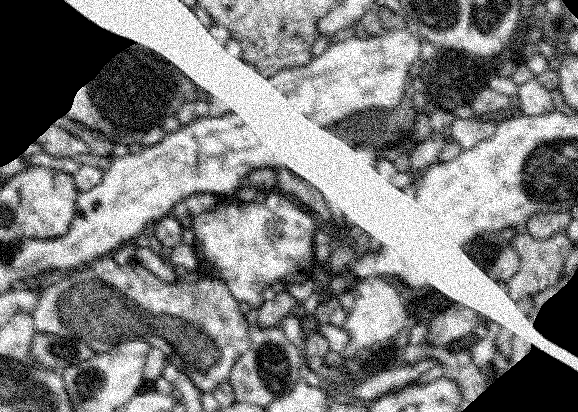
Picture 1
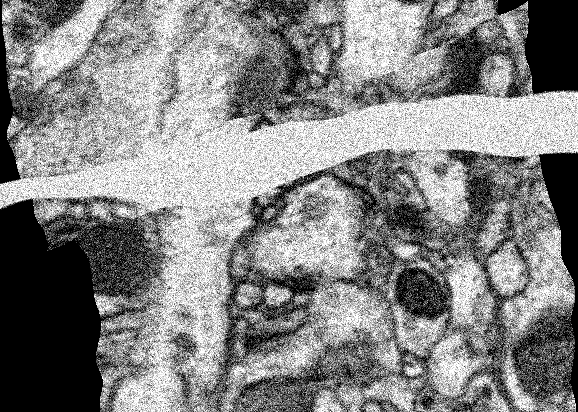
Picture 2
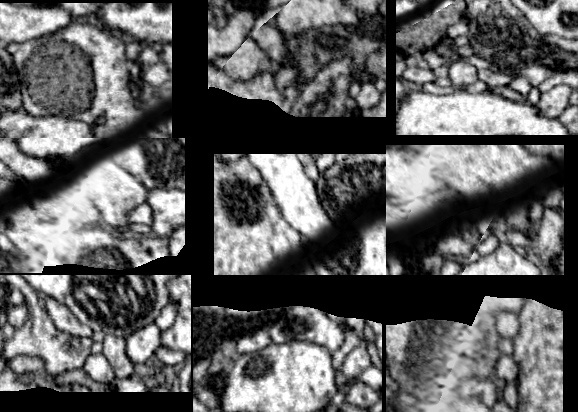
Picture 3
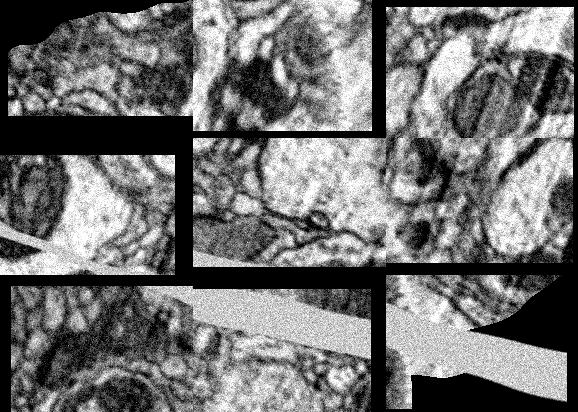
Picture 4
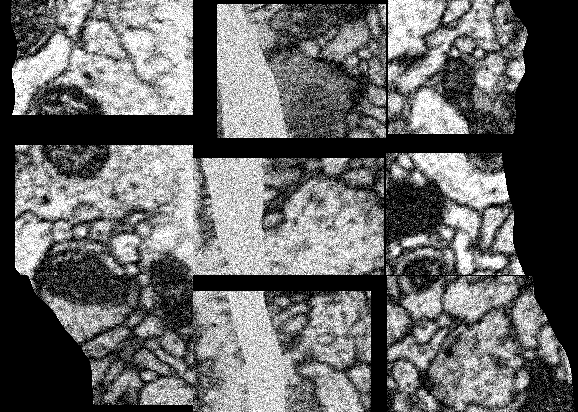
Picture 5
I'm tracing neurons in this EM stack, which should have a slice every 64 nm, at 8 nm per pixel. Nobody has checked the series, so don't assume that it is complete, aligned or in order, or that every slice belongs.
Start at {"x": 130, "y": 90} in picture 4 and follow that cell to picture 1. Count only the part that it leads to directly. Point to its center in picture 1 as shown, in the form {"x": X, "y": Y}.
{"x": 509, "y": 262}

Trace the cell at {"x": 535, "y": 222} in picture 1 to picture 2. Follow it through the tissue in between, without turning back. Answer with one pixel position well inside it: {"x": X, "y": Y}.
{"x": 449, "y": 2}

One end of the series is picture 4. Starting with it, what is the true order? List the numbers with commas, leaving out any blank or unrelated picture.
4, 5, 3, 2, 1

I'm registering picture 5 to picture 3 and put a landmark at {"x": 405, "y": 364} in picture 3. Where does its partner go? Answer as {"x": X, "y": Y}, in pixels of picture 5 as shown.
{"x": 116, "y": 304}

